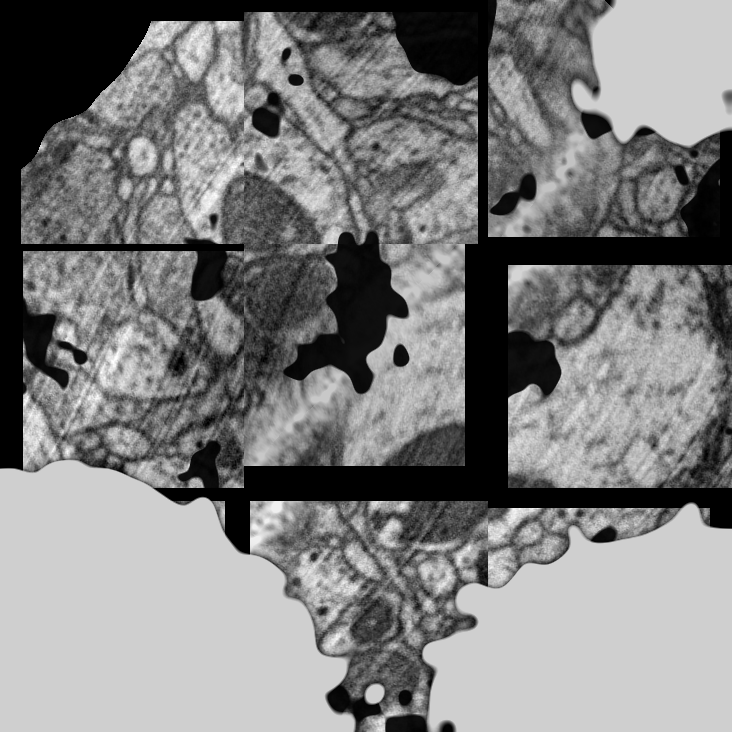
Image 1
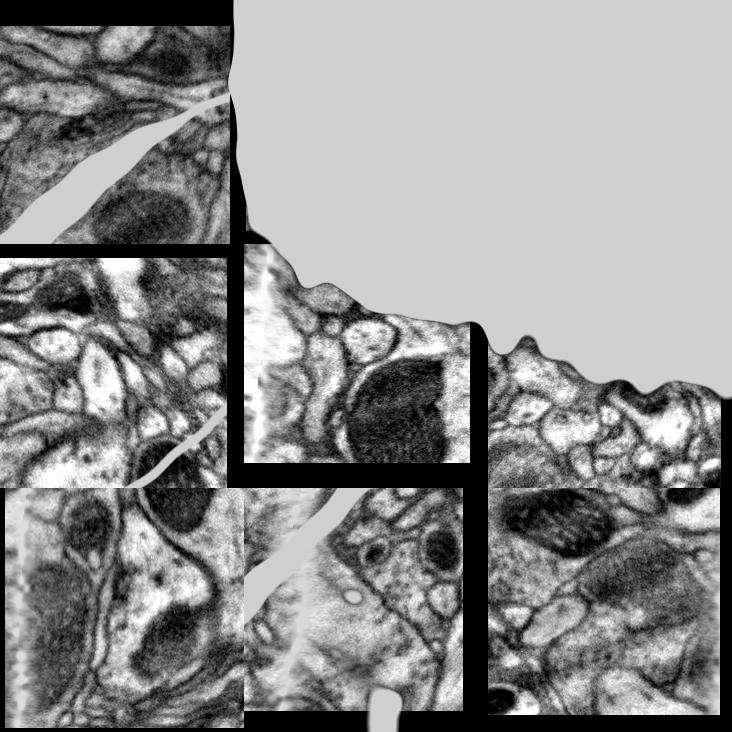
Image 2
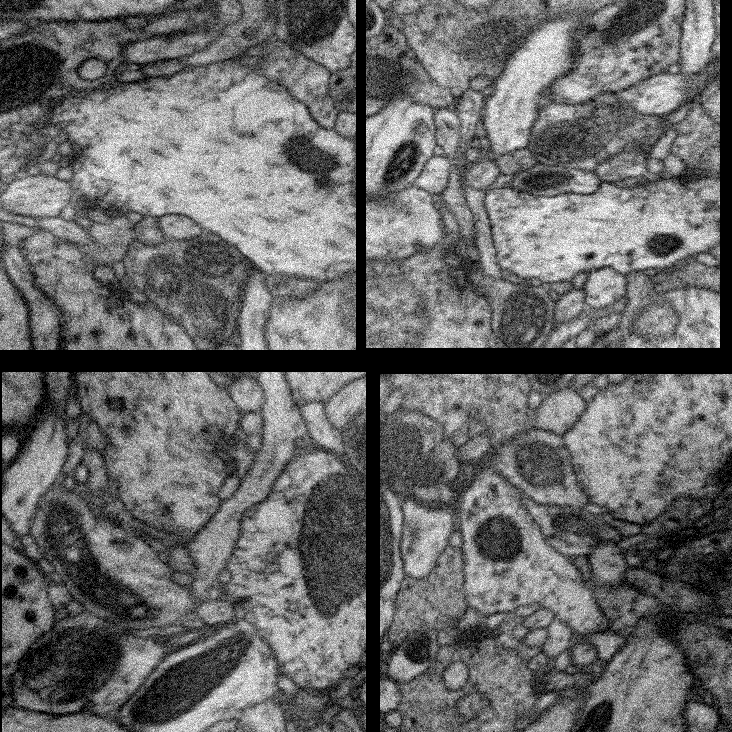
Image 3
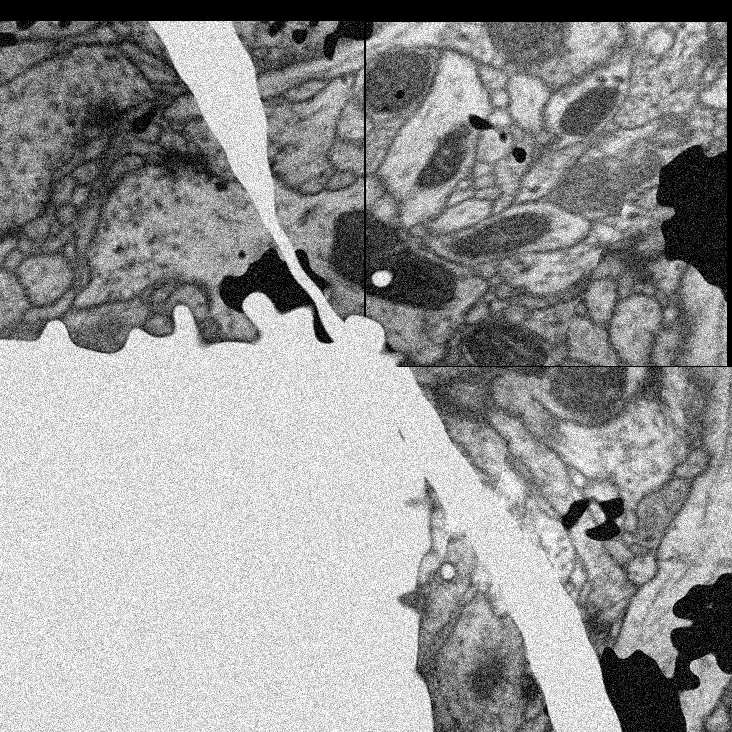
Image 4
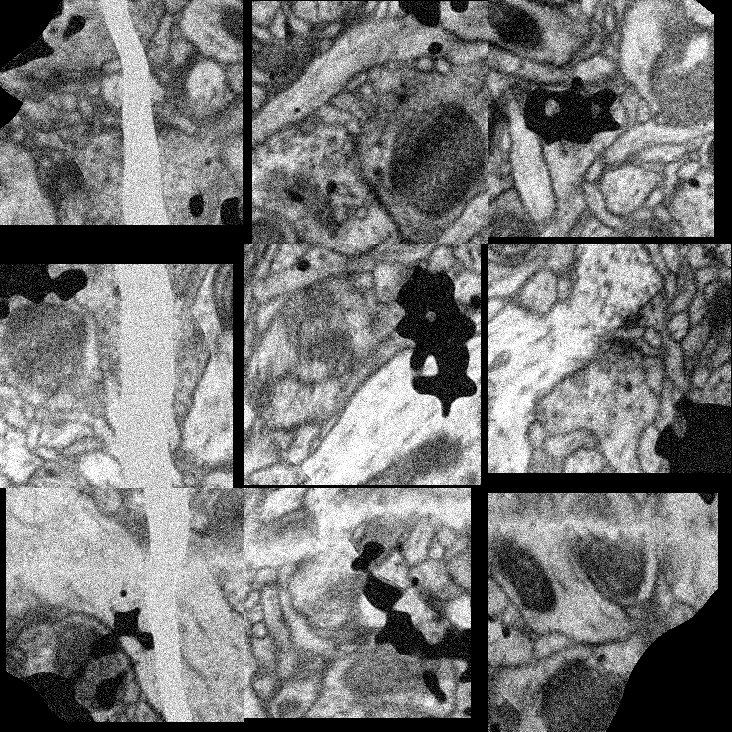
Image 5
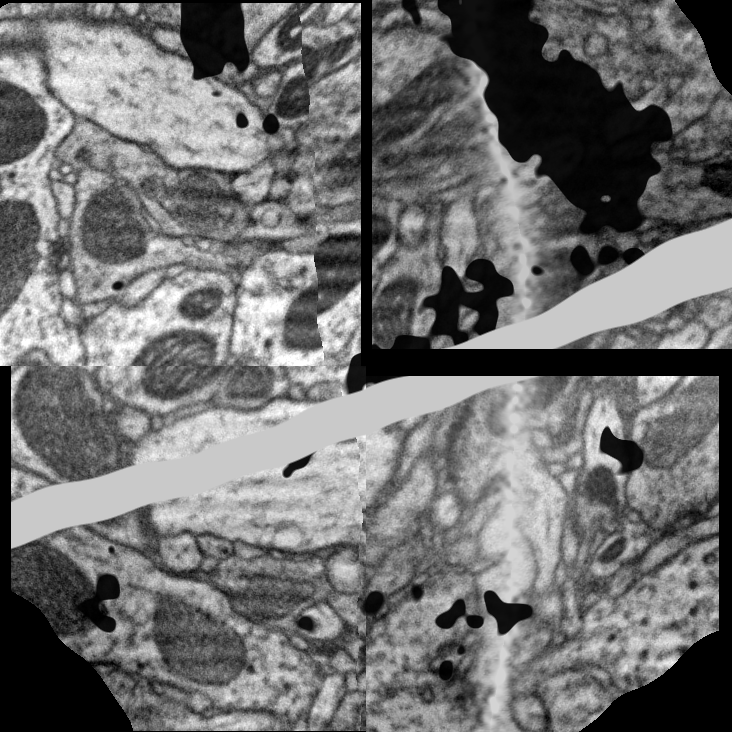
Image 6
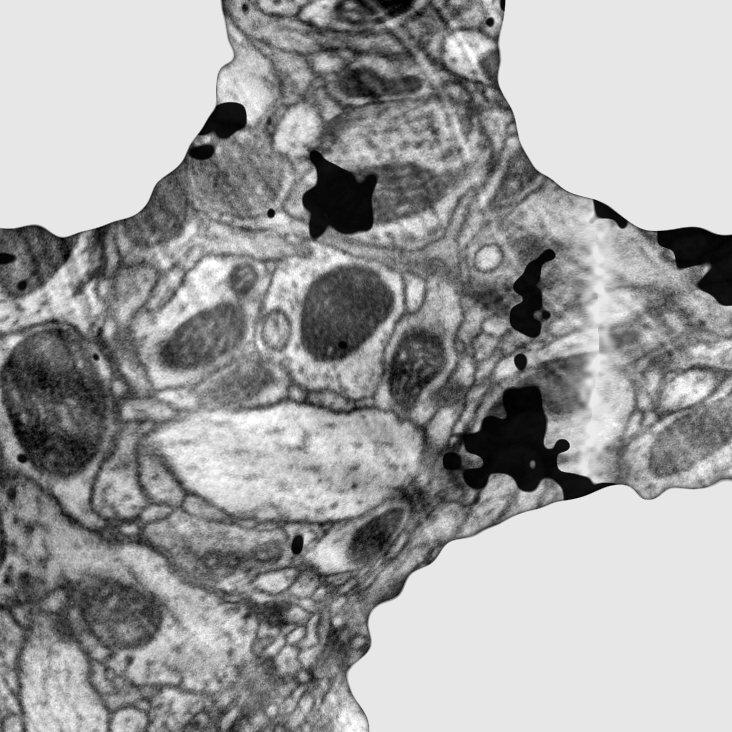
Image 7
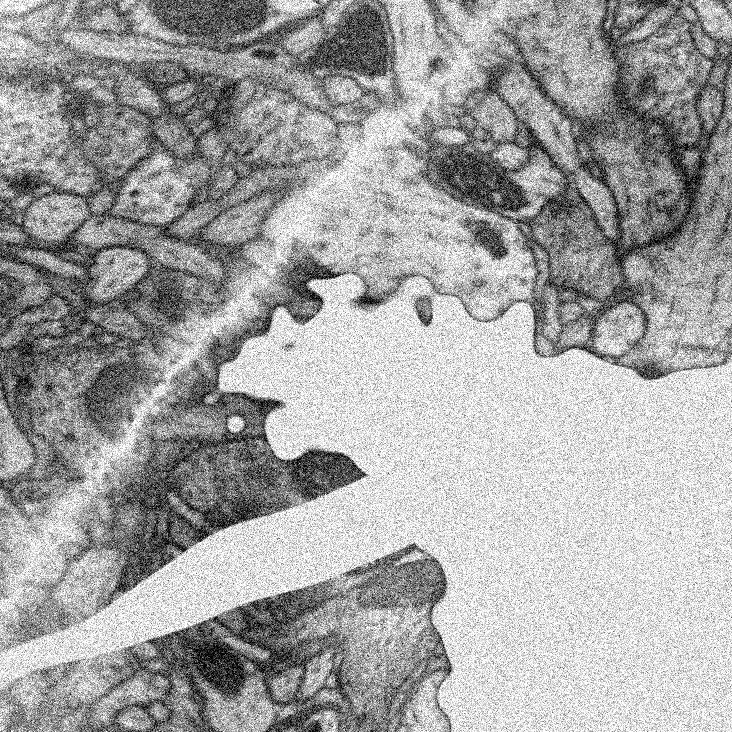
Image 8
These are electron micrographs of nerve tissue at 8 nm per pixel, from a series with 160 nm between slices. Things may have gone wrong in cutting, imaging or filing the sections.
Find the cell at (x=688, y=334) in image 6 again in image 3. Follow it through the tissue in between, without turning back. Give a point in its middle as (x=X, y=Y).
(x=42, y=195)

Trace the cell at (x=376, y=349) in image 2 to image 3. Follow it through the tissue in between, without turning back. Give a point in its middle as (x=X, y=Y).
(x=602, y=286)

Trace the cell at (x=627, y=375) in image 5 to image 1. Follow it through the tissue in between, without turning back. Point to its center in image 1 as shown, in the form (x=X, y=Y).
(x=625, y=517)

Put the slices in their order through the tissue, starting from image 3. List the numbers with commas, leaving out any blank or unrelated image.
3, 1, 4, 5, 8, 2, 7, 6

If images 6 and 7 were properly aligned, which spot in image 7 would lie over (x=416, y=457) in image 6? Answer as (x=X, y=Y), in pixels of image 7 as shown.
(x=413, y=463)

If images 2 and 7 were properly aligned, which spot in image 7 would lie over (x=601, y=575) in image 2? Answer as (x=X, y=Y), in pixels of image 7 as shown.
(x=283, y=168)

